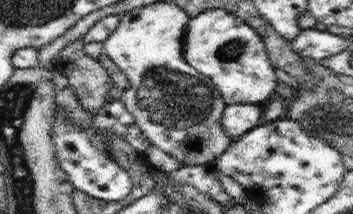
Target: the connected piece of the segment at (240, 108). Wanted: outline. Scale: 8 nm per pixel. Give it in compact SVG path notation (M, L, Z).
M233 103L233 105L226 105L221 121L223 131L233 141L237 141L244 133L248 133L248 131L262 123L263 111L255 103Z

